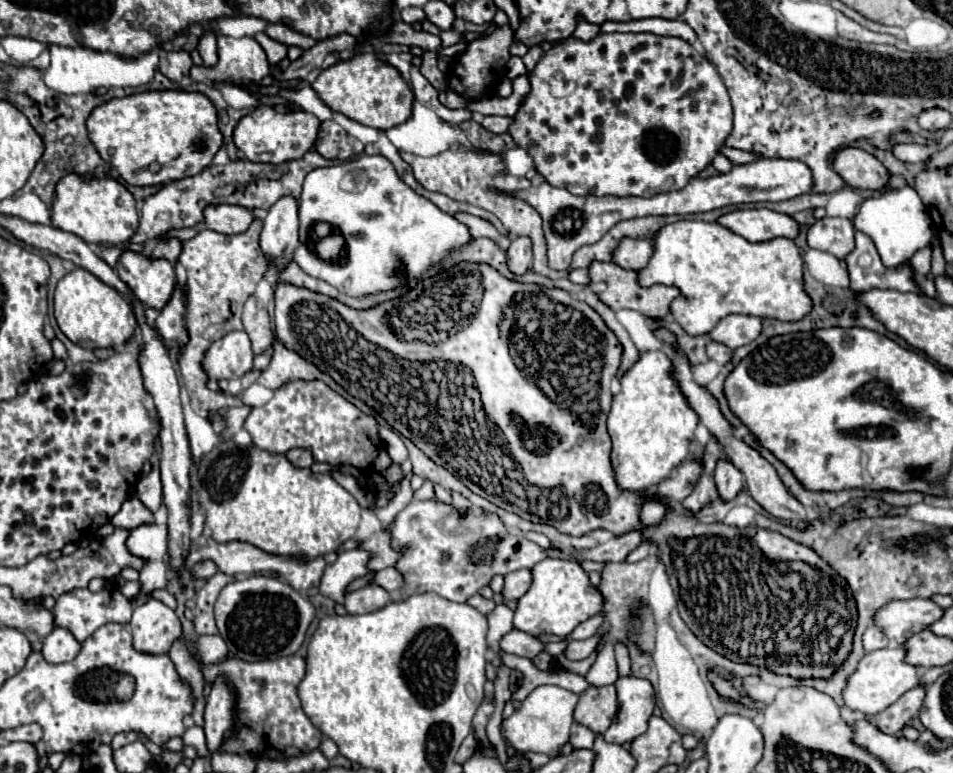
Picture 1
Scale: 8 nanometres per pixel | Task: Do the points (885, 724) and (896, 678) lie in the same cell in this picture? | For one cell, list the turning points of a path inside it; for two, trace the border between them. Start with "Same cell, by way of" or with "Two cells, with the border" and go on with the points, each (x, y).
Two cells, with the border (875, 717), (880, 712), (886, 710), (888, 706), (894, 705), (894, 702), (897, 702), (898, 698), (901, 698), (908, 690), (913, 690), (914, 688)

